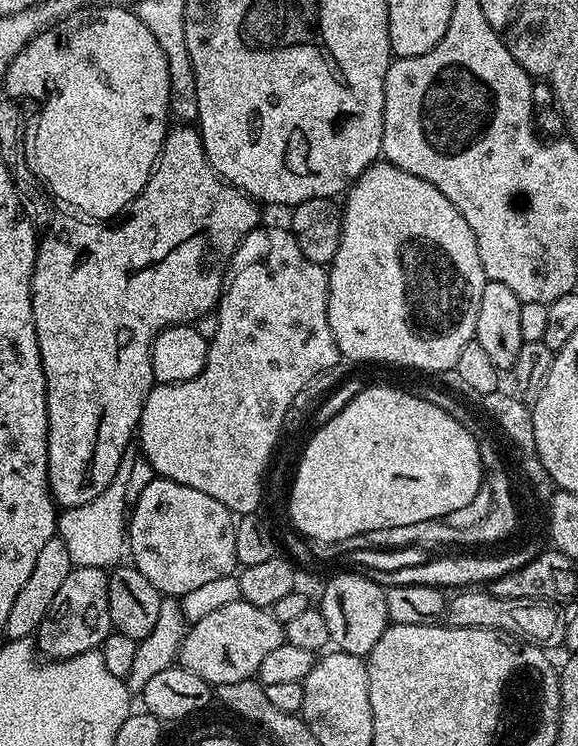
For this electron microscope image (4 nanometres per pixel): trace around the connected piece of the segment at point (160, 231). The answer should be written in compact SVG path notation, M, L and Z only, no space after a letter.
M172 126L168 129L168 137L164 139L164 145L160 151L160 158L156 162L156 167L152 170L152 176L148 180L148 185L134 197L131 204L129 204L119 216L107 222L101 222L91 218L81 218L76 214L68 214L72 216L56 216L52 220L52 225L48 228L48 233L46 233L45 236L43 233L43 235L39 237L36 245L36 261L34 262L34 270L32 271L32 313L34 314L34 330L38 334L38 350L40 351L42 366L44 367L44 377L46 378L46 406L48 407L48 489L52 491L52 499L56 501L61 509L73 508L74 506L86 506L86 502L94 502L94 498L98 498L98 494L102 494L102 490L106 490L106 486L110 486L110 482L114 478L114 474L122 462L122 454L133 443L134 433L140 427L142 406L146 402L146 398L154 386L154 381L152 379L152 343L154 342L154 338L164 328L170 327L171 324L192 324L198 318L207 312L213 311L213 309L217 307L218 301L222 295L222 289L226 284L226 273L229 271L228 259L230 259L236 251L239 253L244 241L248 239L248 235L250 235L251 232L256 231L258 225L261 223L259 210L261 211L257 201L253 200L251 196L244 195L240 189L227 184L227 182L225 182L210 166L210 162L206 158L206 150L202 146L202 138L195 127Z

